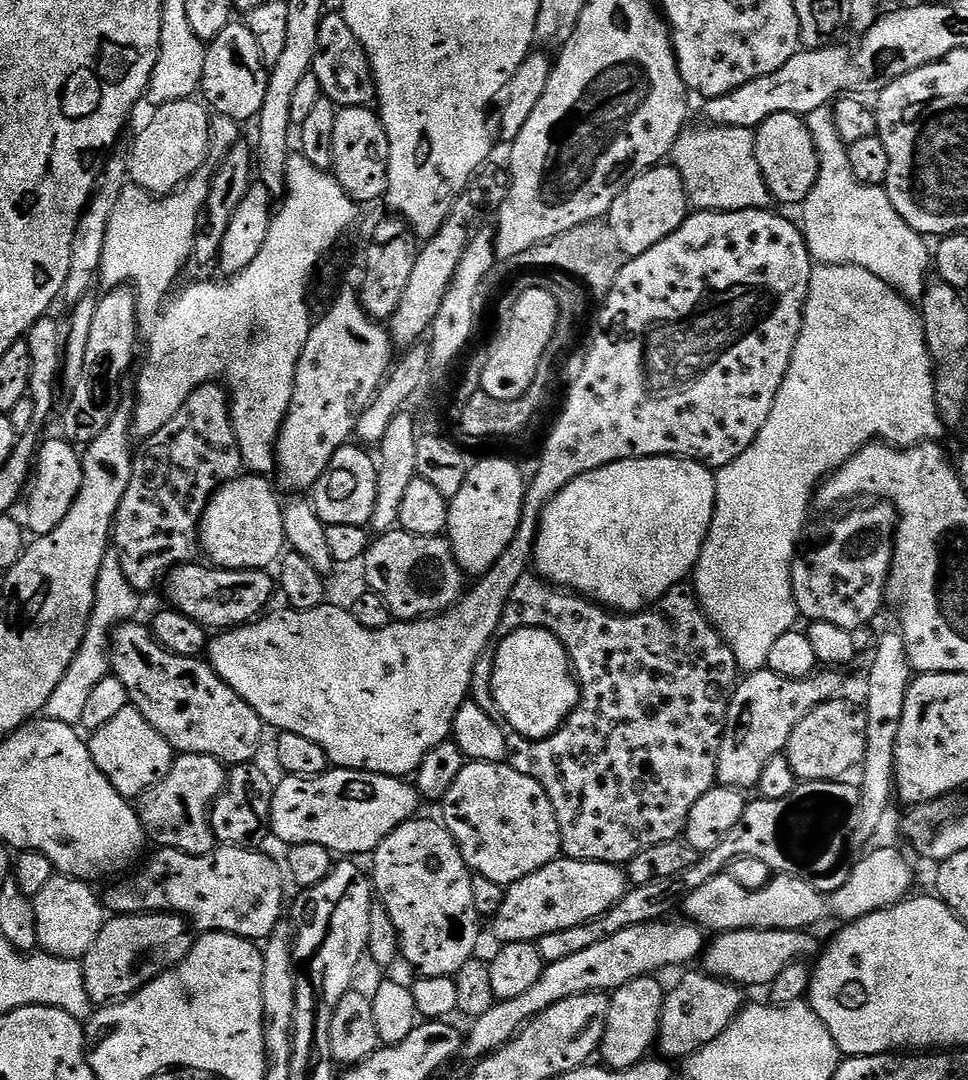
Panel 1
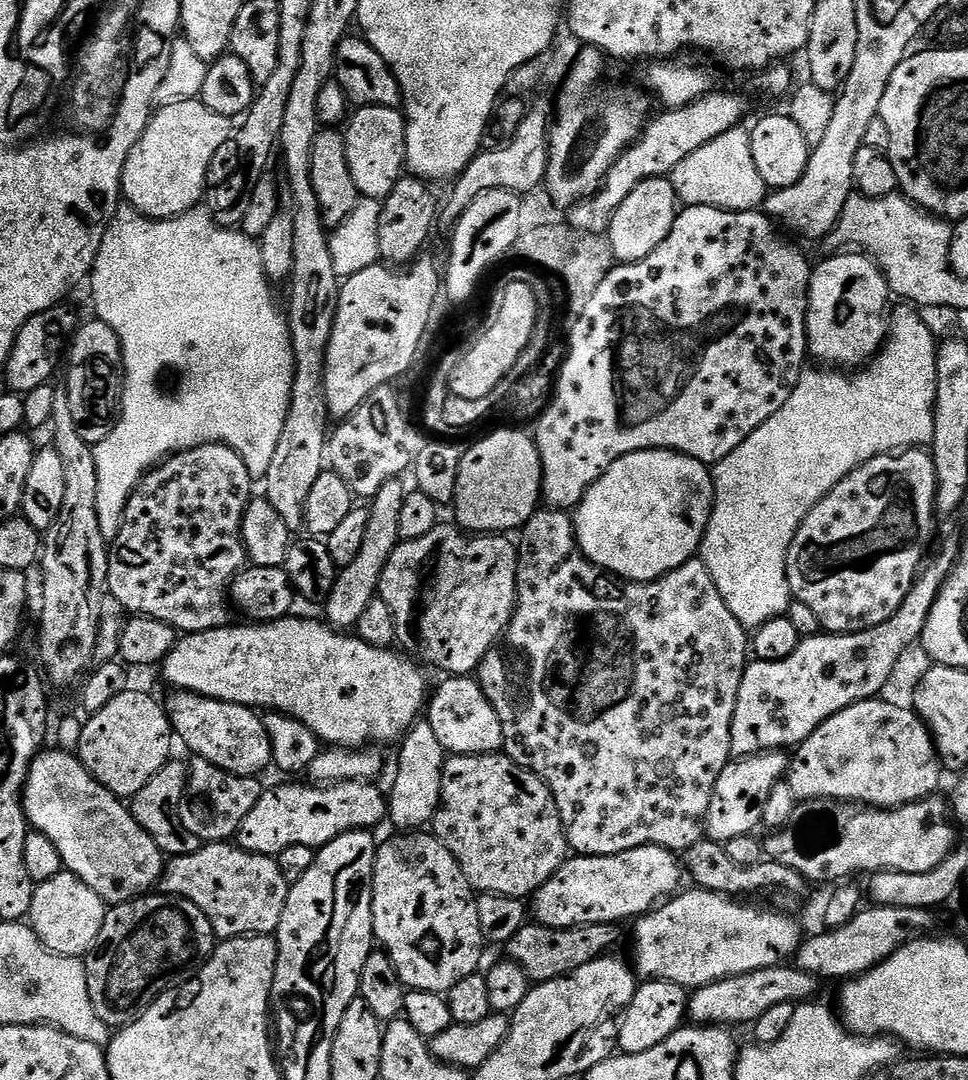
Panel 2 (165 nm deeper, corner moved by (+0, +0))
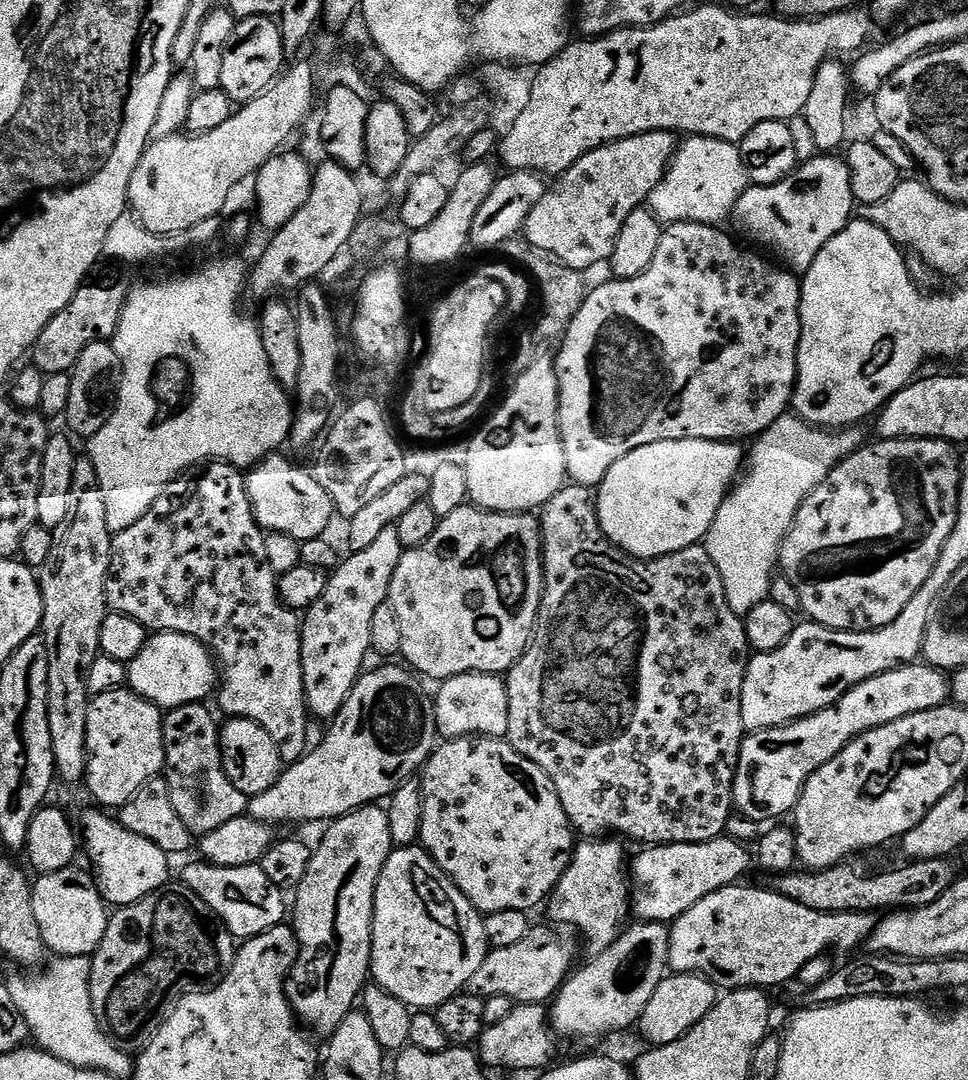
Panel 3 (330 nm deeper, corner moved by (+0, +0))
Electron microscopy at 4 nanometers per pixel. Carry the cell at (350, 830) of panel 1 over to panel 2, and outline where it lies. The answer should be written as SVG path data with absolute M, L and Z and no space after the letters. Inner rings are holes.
M362 780L327 786L303 783L284 784L273 792L265 790L262 798L258 798L258 806L242 822L235 843L248 852L276 858L286 846L310 846L319 850L342 834L372 830L375 824L385 823L388 802L375 783Z

